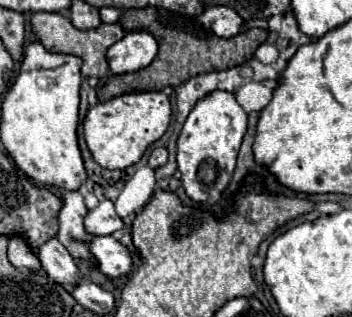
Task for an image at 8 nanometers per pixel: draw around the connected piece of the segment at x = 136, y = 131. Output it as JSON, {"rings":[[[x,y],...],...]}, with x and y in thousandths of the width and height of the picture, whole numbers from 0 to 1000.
{"rings":[[[364,293],[261,338],[239,369],[239,432],[278,521],[290,521],[295,533],[358,533],[392,514],[409,476],[472,420],[483,369],[489,338],[472,293]]]}

